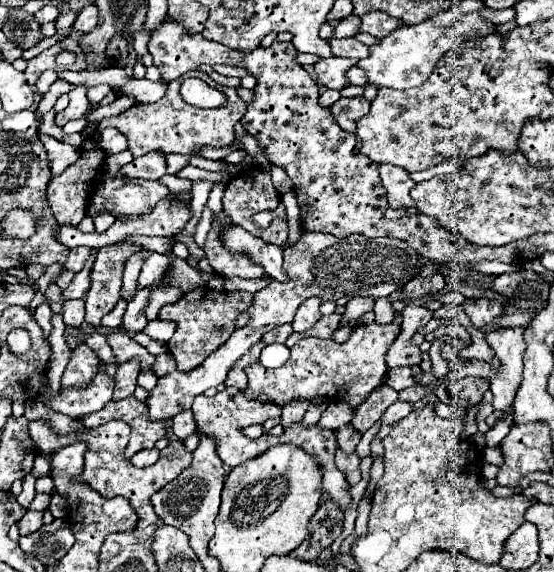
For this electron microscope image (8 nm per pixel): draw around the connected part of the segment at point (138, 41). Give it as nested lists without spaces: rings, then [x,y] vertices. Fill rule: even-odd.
[[[142,28],[142,30],[138,30],[138,32],[134,34],[132,44],[134,44],[134,50],[136,50],[136,61],[141,62],[143,56],[148,54],[148,48],[146,48],[148,40],[150,40],[150,34],[148,34],[144,28]]]

